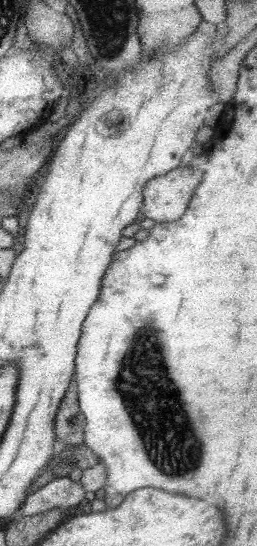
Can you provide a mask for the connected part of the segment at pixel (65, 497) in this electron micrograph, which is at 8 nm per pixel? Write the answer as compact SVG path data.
M68 476L55 478L27 495L18 509L17 515L30 517L46 513L51 509L70 515L84 497L84 488L79 482L72 482Z

